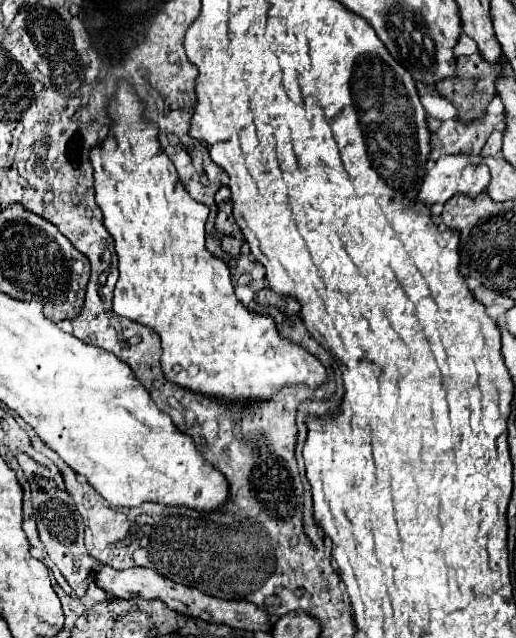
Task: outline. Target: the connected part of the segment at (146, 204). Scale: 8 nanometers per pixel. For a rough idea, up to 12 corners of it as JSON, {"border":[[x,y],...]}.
{"border":[[126,80],[92,148],[114,312],[172,384],[228,402],[326,382],[206,250]]}

